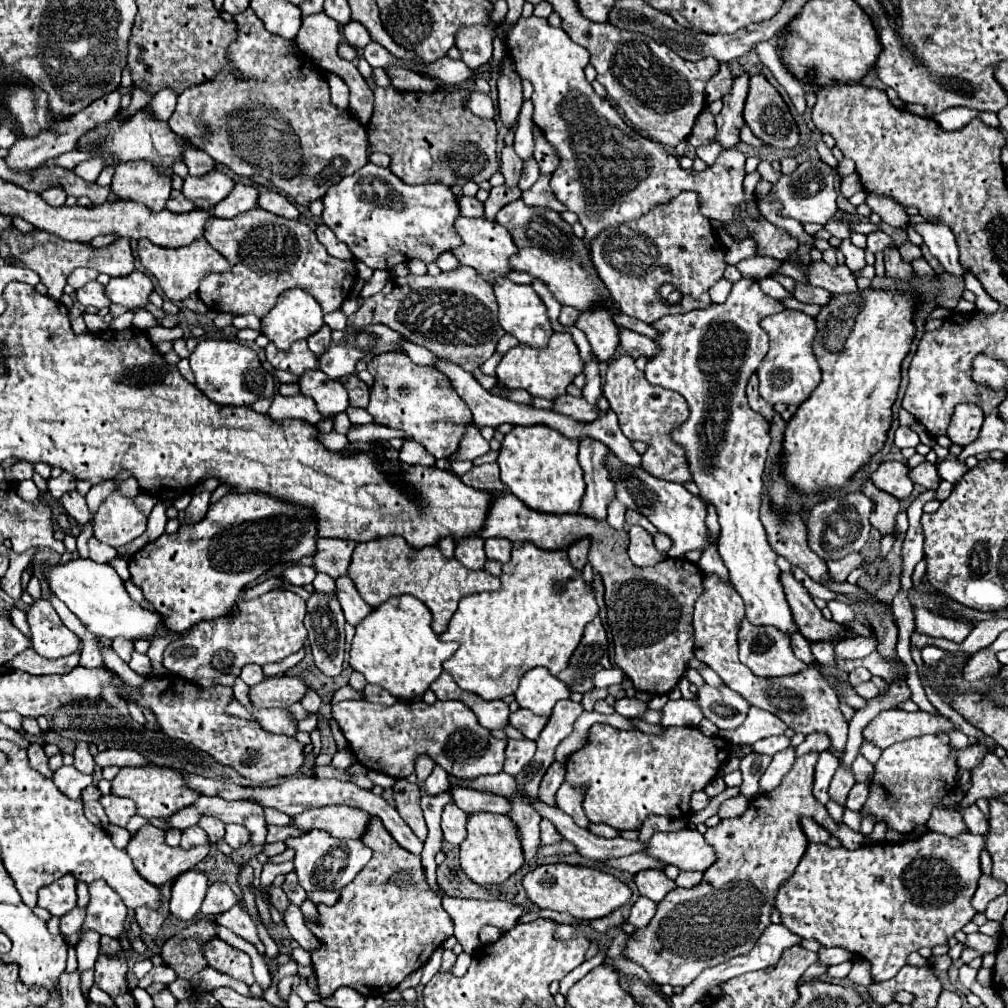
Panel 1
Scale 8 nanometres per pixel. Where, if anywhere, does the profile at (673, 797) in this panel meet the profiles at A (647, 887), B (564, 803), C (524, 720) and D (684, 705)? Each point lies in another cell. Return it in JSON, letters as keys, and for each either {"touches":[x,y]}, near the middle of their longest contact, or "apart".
{"A":"apart","B":{"touches":[582,799]},"C":"apart","D":{"touches":[680,725]}}

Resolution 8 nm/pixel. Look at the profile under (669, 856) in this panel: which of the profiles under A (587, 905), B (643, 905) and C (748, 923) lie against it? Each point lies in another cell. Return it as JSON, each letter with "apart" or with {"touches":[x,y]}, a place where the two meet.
{"A":"apart","B":"apart","C":{"touches":[713,852]}}

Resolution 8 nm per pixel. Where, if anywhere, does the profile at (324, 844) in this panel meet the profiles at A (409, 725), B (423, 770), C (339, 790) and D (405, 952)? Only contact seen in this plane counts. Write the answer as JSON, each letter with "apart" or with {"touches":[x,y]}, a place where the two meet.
{"A":"apart","B":"apart","C":"apart","D":{"touches":[355,875]}}

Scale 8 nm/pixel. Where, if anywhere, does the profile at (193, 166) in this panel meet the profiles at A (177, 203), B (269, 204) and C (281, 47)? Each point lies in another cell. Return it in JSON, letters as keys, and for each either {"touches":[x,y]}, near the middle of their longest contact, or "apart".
{"A":"apart","B":"apart","C":{"touches":[205,152]}}

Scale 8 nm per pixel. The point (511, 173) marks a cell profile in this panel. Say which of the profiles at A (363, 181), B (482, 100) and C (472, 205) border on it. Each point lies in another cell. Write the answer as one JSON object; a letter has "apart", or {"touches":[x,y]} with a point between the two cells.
{"A":"apart","B":"apart","C":"apart"}

